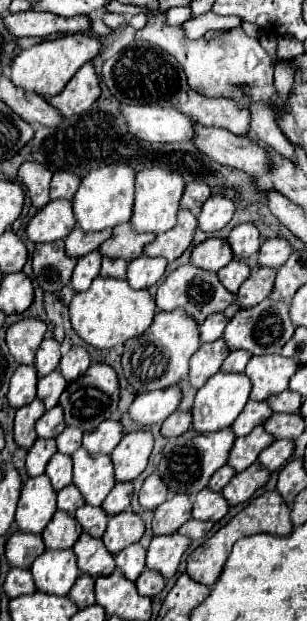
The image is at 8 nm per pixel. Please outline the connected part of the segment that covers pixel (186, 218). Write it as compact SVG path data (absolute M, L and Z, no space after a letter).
M179 210L177 226L167 230L165 234L159 234L151 244L145 246L147 256L163 256L167 262L177 260L193 242L197 230L197 218L189 210Z

